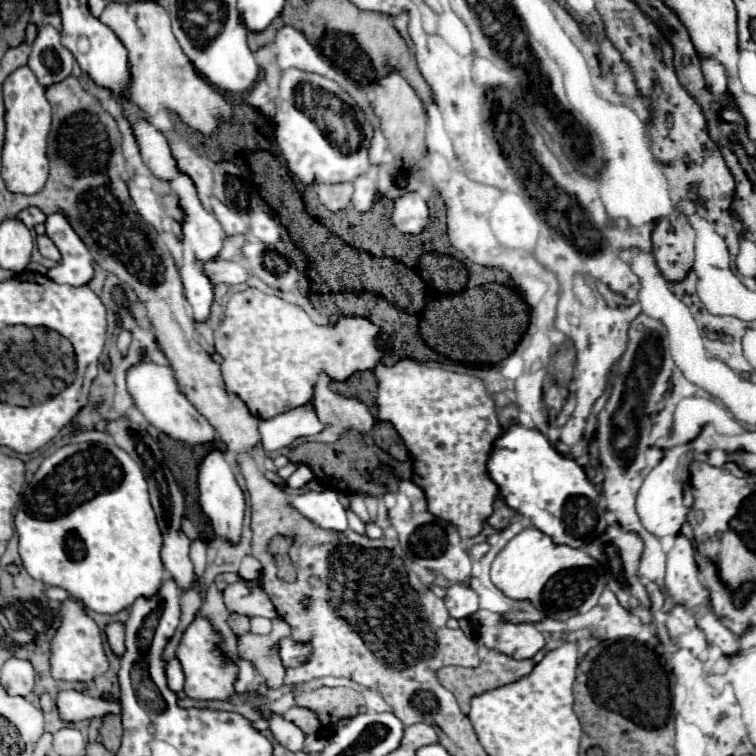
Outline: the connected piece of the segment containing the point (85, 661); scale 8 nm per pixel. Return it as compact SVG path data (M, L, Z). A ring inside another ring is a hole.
M65 600L61 604L61 630L57 630L53 638L53 658L51 658L51 672L59 680L91 680L95 676L101 676L107 672L109 662L105 656L103 646L103 632L101 628L85 614L83 604L77 600Z

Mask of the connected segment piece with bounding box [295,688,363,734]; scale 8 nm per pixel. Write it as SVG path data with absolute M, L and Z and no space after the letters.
M319 688L295 696L295 702L297 706L317 714L323 734L323 728L329 730L331 724L339 722L341 718L353 718L363 706L363 696L353 688Z

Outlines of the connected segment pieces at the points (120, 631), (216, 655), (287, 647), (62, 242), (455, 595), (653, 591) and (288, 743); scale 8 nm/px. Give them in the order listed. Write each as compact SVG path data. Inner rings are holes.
M111 622L103 628L103 632L107 636L107 644L109 644L111 652L121 658L125 654L125 624L123 622Z
M197 614L193 618L193 622L185 628L183 632L183 638L177 646L177 652L175 652L175 658L179 660L181 668L183 668L183 674L185 674L185 686L183 686L183 692L193 698L193 700L199 700L199 702L205 702L205 700L217 700L217 702L225 702L229 700L231 696L235 696L235 690L233 690L233 684L237 680L237 674L239 674L239 666L235 660L229 660L223 652L223 638L221 634L211 626L211 622Z
M291 636L281 638L277 642L277 656L281 658L285 668L297 668L301 664L305 664L313 654L313 646L311 642L297 642Z
M61 212L47 216L47 236L61 252L61 266L55 266L47 272L53 282L71 284L71 286L85 286L95 276L93 258L81 238L75 234L71 224Z
M453 584L447 588L445 606L453 618L467 618L479 608L477 592L465 584Z
M649 582L649 584L647 584L647 592L649 592L649 598L651 598L651 602L653 602L653 612L661 610L665 598L663 598L663 592L659 590L659 586L653 584L653 582Z
M271 716L269 724L271 724L269 726L271 732L275 734L275 738L279 740L281 746L285 746L287 750L293 750L293 752L303 750L305 734L297 726L293 726L291 722L287 722L283 716Z

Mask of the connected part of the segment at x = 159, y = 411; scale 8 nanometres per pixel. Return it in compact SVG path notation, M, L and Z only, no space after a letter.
M143 360L127 370L127 390L137 406L137 410L167 436L185 444L203 444L215 440L213 426L193 408L193 404L181 394L175 374L169 364L157 364L153 360Z

